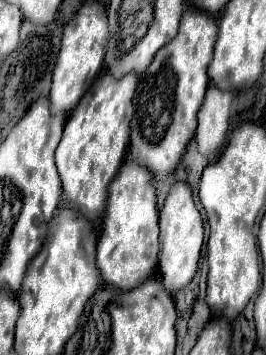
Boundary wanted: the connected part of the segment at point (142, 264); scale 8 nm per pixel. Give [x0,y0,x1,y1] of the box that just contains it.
[97,161,159,293]

